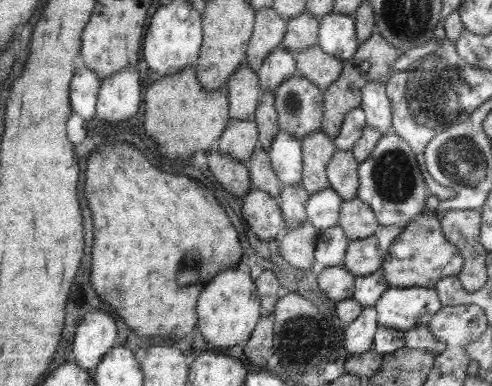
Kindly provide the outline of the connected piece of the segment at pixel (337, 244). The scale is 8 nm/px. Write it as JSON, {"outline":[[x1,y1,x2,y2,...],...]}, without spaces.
{"outline":[[338,226,319,231,314,247,314,261,320,262,323,268,341,266,349,242,346,233]]}

